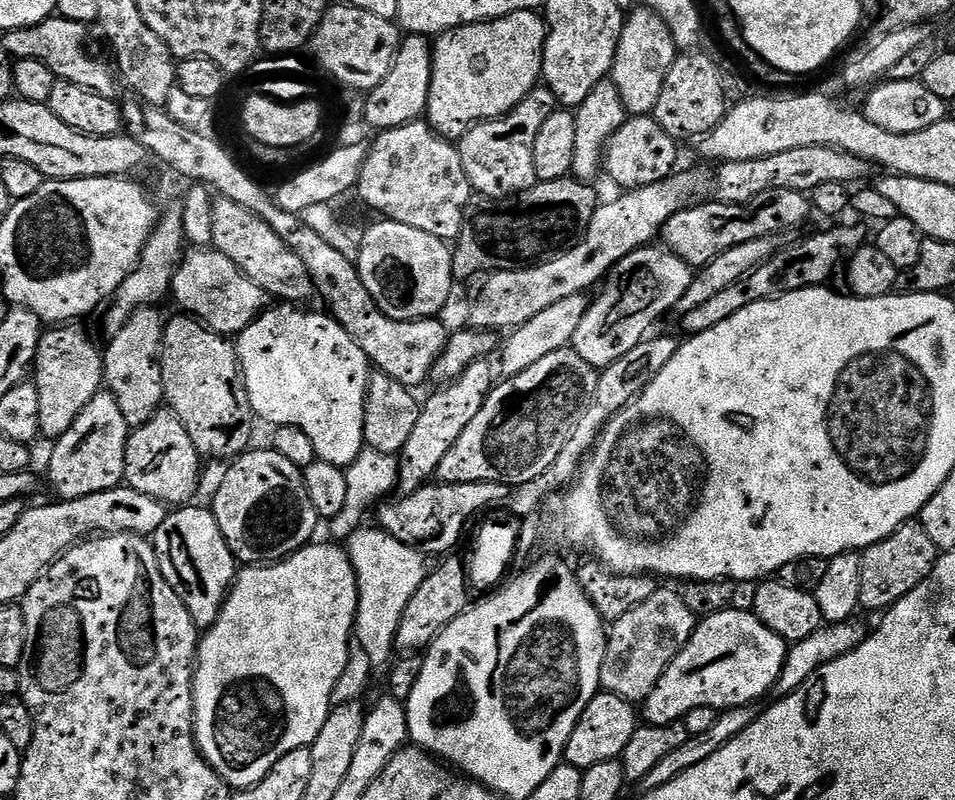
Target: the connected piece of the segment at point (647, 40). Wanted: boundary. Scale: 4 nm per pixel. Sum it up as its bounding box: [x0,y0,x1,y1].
[610,7,678,116]

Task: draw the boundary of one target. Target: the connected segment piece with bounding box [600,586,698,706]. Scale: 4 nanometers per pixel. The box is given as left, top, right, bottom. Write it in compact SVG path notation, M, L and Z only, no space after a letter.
M657 587L656 593L646 598L642 606L634 606L630 614L622 614L622 618L611 625L602 662L601 689L618 694L618 698L629 700L633 706L639 705L648 697L650 690L658 686L658 678L662 678L670 662L674 662L676 655L686 647L697 623L698 618L686 602L682 602L679 591Z

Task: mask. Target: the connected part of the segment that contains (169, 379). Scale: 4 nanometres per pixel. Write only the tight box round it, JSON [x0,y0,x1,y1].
[160,314,254,461]

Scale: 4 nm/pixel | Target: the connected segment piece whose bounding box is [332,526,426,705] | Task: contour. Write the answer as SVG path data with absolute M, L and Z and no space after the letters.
M371 527L354 533L346 543L358 582L358 610L346 670L342 670L342 678L338 678L338 686L334 686L332 691L333 705L360 700L372 680L372 664L376 668L387 669L393 663L402 614L426 575L425 553L406 546L406 542L398 542L398 538L381 532L379 527Z

